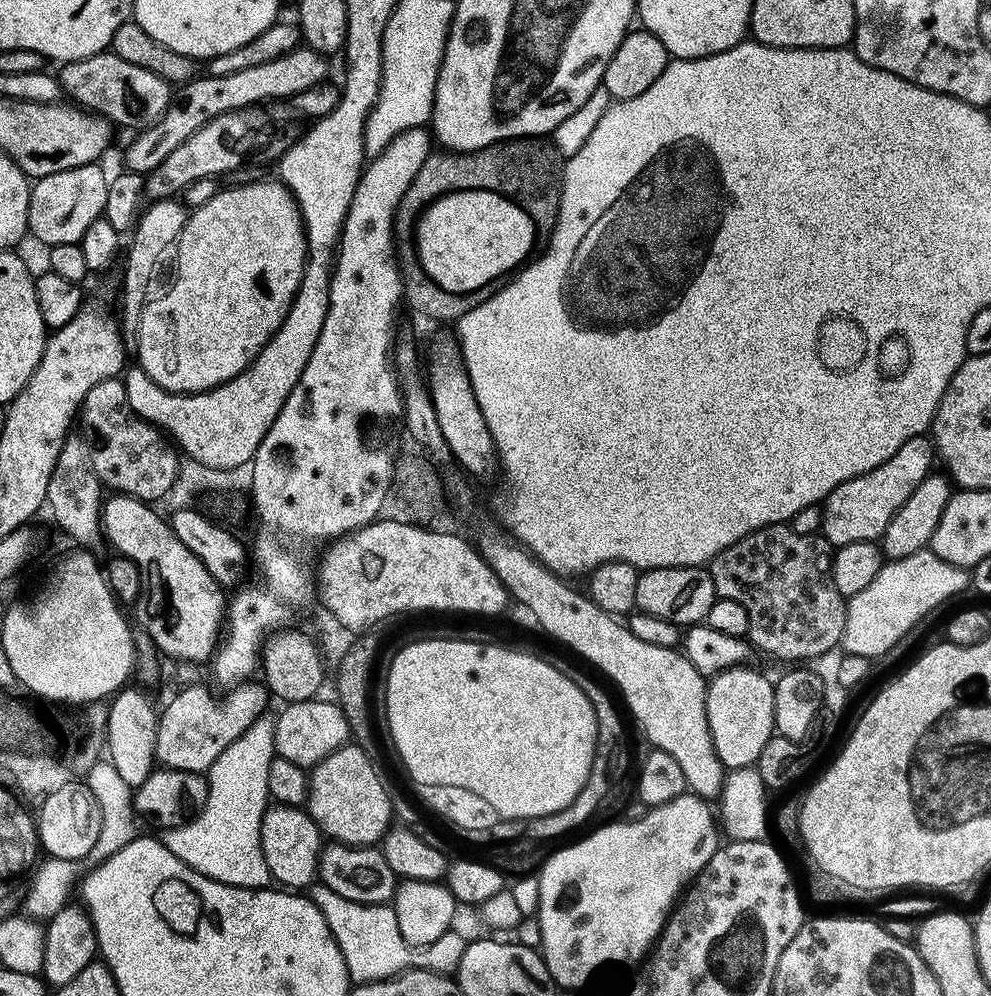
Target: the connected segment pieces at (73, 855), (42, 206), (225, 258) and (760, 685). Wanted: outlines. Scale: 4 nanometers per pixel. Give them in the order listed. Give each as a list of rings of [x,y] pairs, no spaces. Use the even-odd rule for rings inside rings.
[[[76,778],[69,779],[66,786],[47,793],[42,803],[44,805],[40,808],[40,816],[38,812],[35,817],[39,847],[43,851],[45,848],[52,855],[49,857],[53,861],[82,860],[86,854],[90,854],[102,827],[102,814],[99,812],[99,804],[94,794],[88,789],[87,783]]]
[[[99,163],[87,164],[39,177],[31,185],[28,232],[36,235],[44,246],[79,244],[86,230],[90,230],[94,221],[104,215],[110,176],[100,167]]]
[[[260,180],[257,184],[240,184],[237,188],[221,187],[214,194],[214,198],[205,200],[191,209],[189,218],[180,231],[180,239],[174,245],[176,277],[173,278],[168,293],[161,300],[152,298],[145,303],[134,341],[136,352],[140,355],[138,367],[168,392],[205,392],[218,387],[219,384],[230,382],[230,378],[242,374],[242,370],[250,367],[252,359],[264,349],[264,343],[280,329],[281,322],[286,318],[294,302],[304,273],[304,262],[308,258],[308,240],[304,237],[304,219],[300,216],[300,207],[297,206],[292,192],[284,184],[272,180]]]
[[[752,666],[728,668],[707,681],[706,718],[714,750],[725,769],[750,768],[774,734],[774,684]]]

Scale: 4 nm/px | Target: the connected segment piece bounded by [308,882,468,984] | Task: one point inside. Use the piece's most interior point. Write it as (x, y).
(368, 935)

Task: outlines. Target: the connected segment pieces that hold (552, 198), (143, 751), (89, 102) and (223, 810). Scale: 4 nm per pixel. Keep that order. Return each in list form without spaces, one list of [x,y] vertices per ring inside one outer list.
[[[525,136],[514,140],[502,140],[498,144],[491,144],[477,152],[449,152],[447,150],[433,150],[428,155],[422,166],[419,167],[418,174],[410,182],[410,187],[402,196],[402,201],[395,211],[395,230],[393,239],[397,251],[397,264],[400,270],[400,279],[403,282],[405,305],[418,315],[436,320],[438,322],[456,322],[476,309],[482,302],[486,301],[496,292],[504,288],[505,279],[500,277],[487,284],[486,287],[476,291],[450,292],[442,290],[436,283],[424,278],[423,268],[416,257],[416,247],[413,238],[415,237],[416,223],[424,208],[432,203],[437,197],[444,196],[448,192],[469,192],[470,190],[482,190],[483,192],[493,192],[499,196],[504,196],[510,202],[514,202],[524,211],[541,233],[551,233],[556,226],[558,210],[560,209],[560,195],[562,194],[562,182],[564,181],[564,160],[559,150],[551,139],[543,136]]]
[[[133,686],[125,687],[111,697],[106,708],[106,756],[119,777],[128,783],[130,788],[135,790],[146,782],[146,778],[154,771],[153,749],[156,747],[156,721],[158,719],[158,708],[152,705],[152,700],[144,692],[139,692]]]
[[[111,50],[94,54],[90,58],[69,60],[59,65],[58,79],[65,97],[70,96],[75,105],[89,113],[105,118],[113,125],[121,124],[131,130],[154,126],[162,114],[174,103],[174,88],[151,70],[133,66],[118,58]]]
[[[265,714],[259,716],[241,736],[234,738],[234,742],[218,754],[215,764],[208,767],[208,797],[200,813],[182,826],[163,829],[162,839],[170,854],[182,858],[186,866],[198,874],[206,874],[206,878],[243,888],[269,887],[270,877],[260,837],[262,818],[270,807],[266,778],[263,774],[220,776],[220,768],[268,768],[276,755],[275,725],[275,719]]]

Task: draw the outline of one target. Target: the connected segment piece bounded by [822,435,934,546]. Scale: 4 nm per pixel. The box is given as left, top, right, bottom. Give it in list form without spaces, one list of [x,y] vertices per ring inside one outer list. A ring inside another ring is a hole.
[[[927,435],[910,438],[882,466],[874,466],[874,470],[866,470],[866,474],[858,474],[858,478],[850,478],[842,482],[822,502],[824,523],[822,535],[829,544],[839,546],[850,542],[879,541],[884,535],[886,526],[890,526],[890,518],[898,514],[902,502],[918,490],[918,486],[933,471],[934,444]]]

